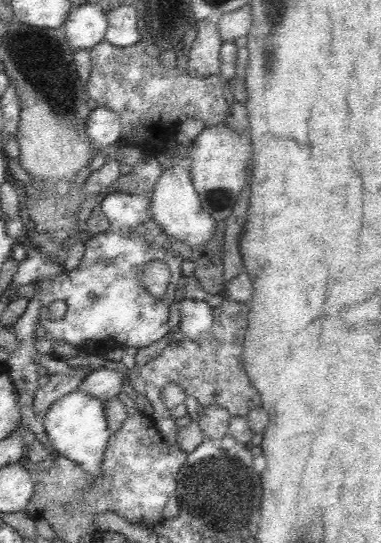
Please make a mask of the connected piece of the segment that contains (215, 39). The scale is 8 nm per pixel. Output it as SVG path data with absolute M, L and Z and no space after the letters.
M215 18L195 23L196 38L189 51L186 72L192 76L207 77L220 75L220 47L223 40L217 31Z

